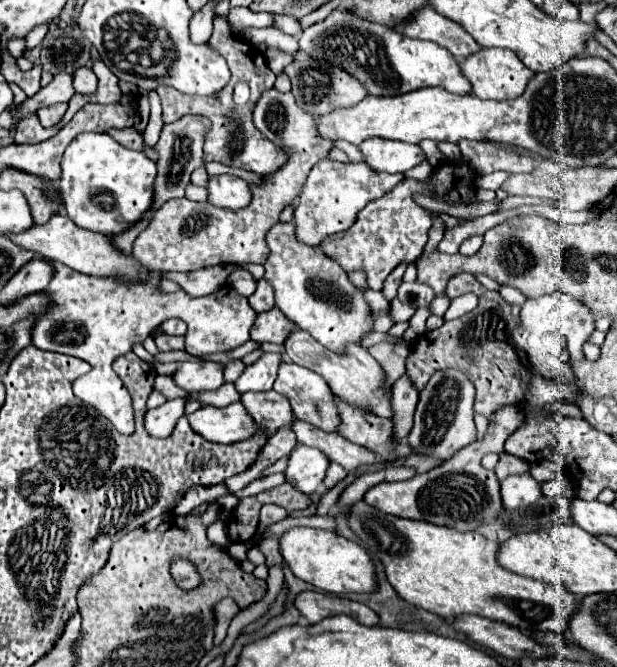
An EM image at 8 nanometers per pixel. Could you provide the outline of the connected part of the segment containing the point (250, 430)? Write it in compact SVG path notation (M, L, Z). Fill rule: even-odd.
M234 402L226 408L216 408L216 406L202 406L198 412L188 416L190 426L194 428L194 432L202 434L206 440L210 442L218 442L218 444L234 444L238 440L248 440L250 436L254 436L254 432L258 434L266 434L266 430L252 420L252 416L244 410L244 406L240 402Z

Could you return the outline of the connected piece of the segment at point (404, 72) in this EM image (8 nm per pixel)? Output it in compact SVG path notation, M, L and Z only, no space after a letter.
M336 8L326 20L306 28L300 36L300 50L314 60L334 64L358 78L370 96L396 96L426 86L442 86L452 94L472 92L458 62L450 52L446 52L446 48L434 42L408 38L394 28L374 24L372 20L362 20L348 8Z

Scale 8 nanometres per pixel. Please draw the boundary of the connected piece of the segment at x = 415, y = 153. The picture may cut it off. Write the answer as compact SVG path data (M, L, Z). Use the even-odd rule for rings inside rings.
M370 138L358 144L364 162L376 172L406 172L420 164L426 156L416 144L402 144L396 140Z

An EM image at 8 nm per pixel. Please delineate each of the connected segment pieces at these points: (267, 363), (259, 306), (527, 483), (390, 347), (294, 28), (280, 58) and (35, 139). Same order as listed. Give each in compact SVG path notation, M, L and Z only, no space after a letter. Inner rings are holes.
M262 354L258 362L246 366L244 374L234 382L238 394L244 394L248 390L252 390L252 392L270 390L276 380L280 362L282 362L280 354Z
M258 280L258 288L256 292L248 298L250 300L250 306L256 310L256 312L266 312L274 306L274 292L272 292L272 286L266 282L266 280Z
M522 474L522 476L510 476L506 480L502 480L500 492L502 492L502 502L506 510L518 510L518 508L526 508L534 502L540 500L542 492L540 492L540 484L532 478L530 474Z
M402 342L402 344L376 344L372 348L368 348L368 352L378 358L380 368L386 370L386 388L392 388L392 384L404 374L404 360L410 354L410 344Z
M272 14L272 18L274 18L274 28L278 28L278 30L282 30L284 34L292 34L292 36L296 36L298 32L300 32L300 24L298 24L298 20L296 18L292 18L292 16L274 16Z
M268 48L264 52L264 56L266 56L270 68L274 70L274 74L282 74L282 70L292 62L292 54L284 54L284 52L278 52L274 48Z
M32 114L32 116L26 116L20 124L18 124L18 132L14 134L14 140L18 144L38 144L38 142L44 142L48 138L52 138L56 132L60 130L60 126L52 126L52 128L44 128L40 122L38 122L38 116Z

